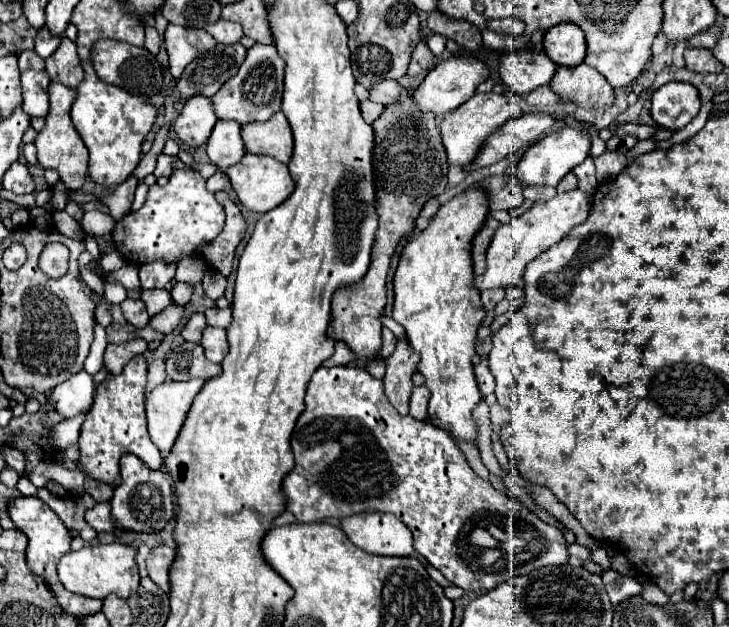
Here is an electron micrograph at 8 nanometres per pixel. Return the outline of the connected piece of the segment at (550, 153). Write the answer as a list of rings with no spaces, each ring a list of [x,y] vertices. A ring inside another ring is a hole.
[[[565,126],[557,132],[551,132],[551,134],[543,136],[539,142],[535,142],[517,162],[517,166],[515,166],[517,180],[523,186],[537,186],[537,184],[539,186],[557,186],[557,182],[569,170],[573,170],[577,164],[581,164],[589,156],[589,148],[591,148],[591,134],[587,132],[587,128]]]

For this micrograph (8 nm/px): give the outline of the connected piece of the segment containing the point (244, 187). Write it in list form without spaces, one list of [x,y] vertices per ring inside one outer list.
[[[245,154],[233,168],[227,168],[225,174],[231,180],[233,190],[239,196],[239,202],[253,210],[253,212],[267,212],[277,208],[281,202],[285,202],[291,192],[295,190],[295,182],[289,174],[287,164],[281,164],[279,160],[273,160],[271,156],[257,156],[257,154]]]

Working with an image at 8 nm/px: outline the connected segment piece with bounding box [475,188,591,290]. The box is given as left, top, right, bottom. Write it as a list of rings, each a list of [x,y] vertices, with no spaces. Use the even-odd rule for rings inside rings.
[[[575,188],[571,192],[557,194],[547,202],[533,204],[523,216],[515,218],[511,224],[501,224],[487,250],[487,272],[475,278],[475,288],[487,290],[515,284],[519,278],[523,278],[527,262],[543,254],[549,246],[557,244],[573,226],[585,222],[589,212],[591,212],[591,196]]]

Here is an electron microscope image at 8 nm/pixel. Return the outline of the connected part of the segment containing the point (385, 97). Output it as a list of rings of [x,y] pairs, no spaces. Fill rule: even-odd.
[[[381,80],[381,82],[377,82],[375,86],[369,88],[369,100],[387,106],[393,100],[397,100],[397,96],[401,94],[401,90],[403,90],[403,86],[397,84],[395,80]]]

